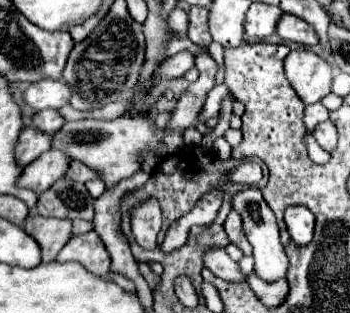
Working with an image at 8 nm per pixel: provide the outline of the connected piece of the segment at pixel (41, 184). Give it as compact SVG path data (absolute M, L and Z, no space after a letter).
M49 149L47 153L43 153L43 157L35 159L33 163L29 163L23 169L23 175L19 177L19 185L21 189L31 189L37 195L45 193L57 179L61 179L67 171L69 165L69 157L65 153L59 153L55 149Z

